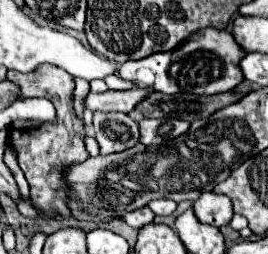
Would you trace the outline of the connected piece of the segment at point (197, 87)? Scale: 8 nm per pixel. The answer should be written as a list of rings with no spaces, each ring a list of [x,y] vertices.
[[[201,29],[173,53],[155,53],[141,61],[127,61],[121,65],[121,79],[133,81],[137,87],[153,87],[159,93],[195,93],[195,95],[215,95],[221,91],[231,91],[243,81],[239,61],[245,51],[237,45],[229,31]]]

